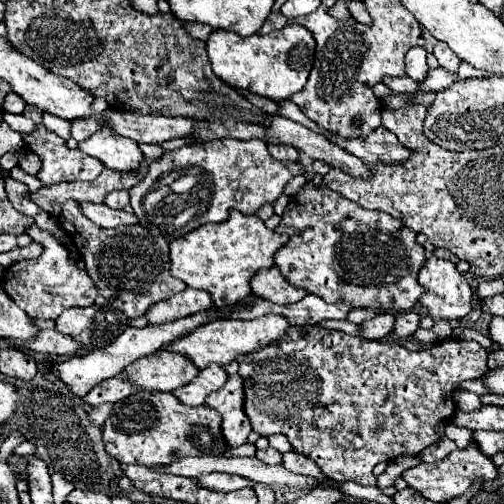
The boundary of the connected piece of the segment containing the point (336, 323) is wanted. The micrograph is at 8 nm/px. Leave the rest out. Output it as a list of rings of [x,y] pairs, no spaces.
[[[326,320],[320,322],[318,325],[330,330],[340,330],[354,336],[360,333],[358,325],[345,320]]]

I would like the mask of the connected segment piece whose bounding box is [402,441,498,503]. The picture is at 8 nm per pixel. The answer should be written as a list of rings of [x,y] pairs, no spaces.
[[[474,441],[466,447],[466,449],[456,449],[452,451],[448,457],[444,457],[442,461],[434,461],[434,463],[420,463],[418,467],[412,467],[412,469],[406,469],[404,473],[404,479],[408,481],[408,485],[416,491],[420,491],[426,499],[432,499],[432,501],[438,501],[438,503],[448,503],[456,497],[460,497],[462,493],[470,491],[470,487],[476,483],[476,481],[482,481],[482,483],[488,483],[488,481],[494,481],[498,479],[498,467],[494,465],[492,457],[484,457],[480,453],[480,447],[474,445]]]

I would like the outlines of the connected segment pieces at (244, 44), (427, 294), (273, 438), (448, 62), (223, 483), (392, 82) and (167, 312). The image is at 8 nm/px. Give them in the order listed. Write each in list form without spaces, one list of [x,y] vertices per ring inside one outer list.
[[[288,25],[272,35],[240,37],[224,29],[214,29],[206,39],[206,51],[212,61],[214,73],[232,87],[242,87],[262,97],[282,101],[298,93],[308,79],[314,63],[314,37],[300,25]]]
[[[428,257],[418,273],[418,283],[426,287],[420,303],[426,305],[426,313],[440,319],[460,319],[472,309],[472,289],[466,277],[456,269],[452,261]]]
[[[274,434],[268,437],[269,446],[280,453],[292,451],[292,446],[288,439],[282,434]]]
[[[438,41],[432,53],[436,55],[438,65],[448,71],[456,71],[456,67],[460,65],[460,57],[456,57],[456,53],[452,53],[452,49],[448,45],[444,45],[444,41]]]
[[[208,473],[208,477],[194,477],[194,481],[212,491],[236,491],[248,487],[248,481],[244,477],[230,473]]]
[[[384,77],[382,83],[396,93],[414,93],[418,89],[416,81],[412,81],[410,77]]]
[[[186,287],[184,291],[172,295],[166,301],[160,301],[152,305],[146,313],[148,323],[164,323],[164,321],[174,321],[180,317],[188,317],[192,313],[198,313],[202,309],[212,307],[212,295],[202,291],[202,289],[190,289]]]

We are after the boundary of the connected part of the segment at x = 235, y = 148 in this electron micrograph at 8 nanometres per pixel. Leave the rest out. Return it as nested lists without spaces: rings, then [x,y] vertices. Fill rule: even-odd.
[[[218,139],[208,143],[192,143],[184,145],[180,149],[164,153],[158,161],[154,161],[148,169],[148,175],[130,189],[130,205],[140,219],[140,225],[148,227],[152,233],[176,239],[192,229],[206,225],[206,223],[222,223],[228,219],[230,209],[238,209],[244,215],[252,215],[258,211],[260,205],[268,201],[276,201],[276,197],[284,191],[284,185],[294,177],[304,173],[304,167],[300,163],[292,161],[272,161],[272,155],[268,153],[268,145],[260,139]],[[242,195],[238,201],[236,197]]]

